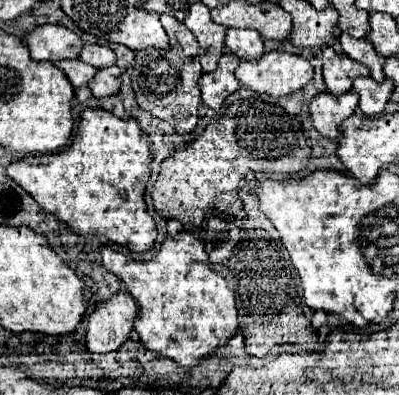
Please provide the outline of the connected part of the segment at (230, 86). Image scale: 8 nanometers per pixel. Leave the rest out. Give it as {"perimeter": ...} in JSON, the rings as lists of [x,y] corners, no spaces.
{"perimeter":[[[224,53],[218,61],[218,67],[212,73],[204,73],[200,77],[200,89],[202,89],[202,101],[212,107],[220,109],[224,99],[232,95],[240,83],[234,75],[234,69],[238,65],[238,57],[234,53]]]}

